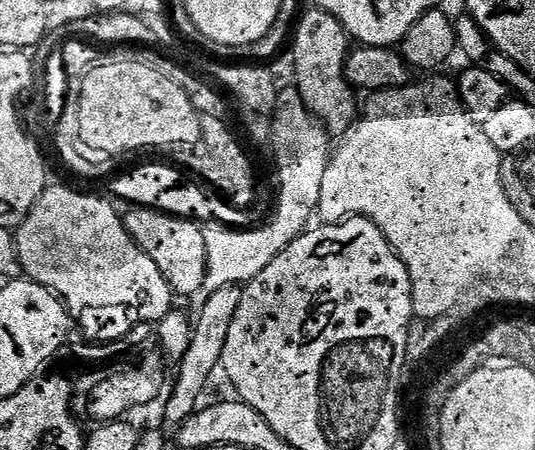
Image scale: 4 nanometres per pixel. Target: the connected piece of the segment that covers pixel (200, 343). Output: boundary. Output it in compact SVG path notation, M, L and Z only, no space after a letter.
M219 285L215 292L203 303L199 311L199 320L193 323L189 349L178 360L179 376L175 379L175 388L167 399L167 408L163 415L172 425L178 425L195 414L200 406L199 394L207 387L207 378L222 364L225 353L225 337L229 337L229 325L233 325L233 317L237 313L237 305L241 305L242 290L235 285Z

